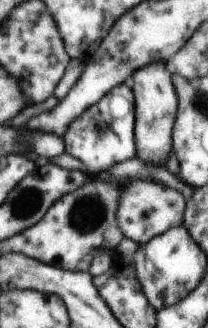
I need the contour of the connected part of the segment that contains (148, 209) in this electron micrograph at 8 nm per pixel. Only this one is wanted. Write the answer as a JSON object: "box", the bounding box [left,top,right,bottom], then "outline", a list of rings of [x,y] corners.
{"box":[118,179,186,244],"outline":[[[152,179],[123,180],[121,203],[118,203],[118,227],[122,231],[123,237],[128,238],[137,244],[146,243],[168,229],[173,229],[176,225],[182,225],[182,215],[186,201],[180,195],[180,191],[172,189],[162,183],[155,183]]]}

